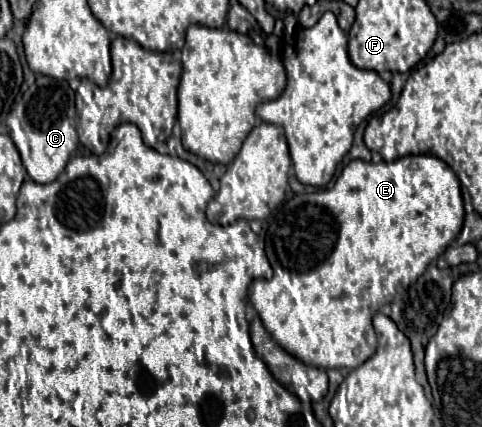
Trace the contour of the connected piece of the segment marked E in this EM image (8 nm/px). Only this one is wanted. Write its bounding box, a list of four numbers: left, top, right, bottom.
[248,156,464,368]

